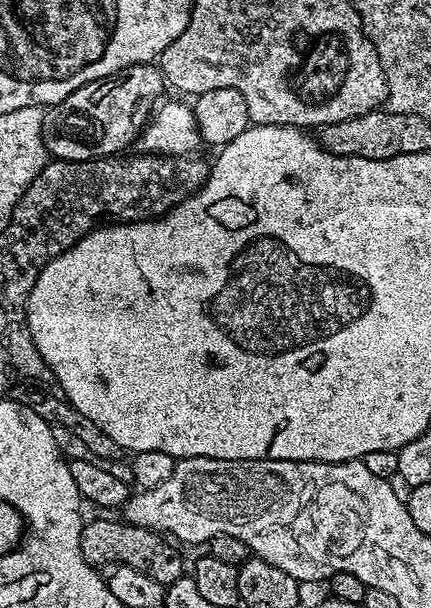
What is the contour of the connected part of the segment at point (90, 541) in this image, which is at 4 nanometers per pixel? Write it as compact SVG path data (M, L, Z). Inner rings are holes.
M88 518L84 522L81 529L81 553L87 563L96 569L110 569L116 565L141 569L141 573L153 577L153 581L164 585L184 578L183 555L170 538L164 537L160 532L116 519Z

